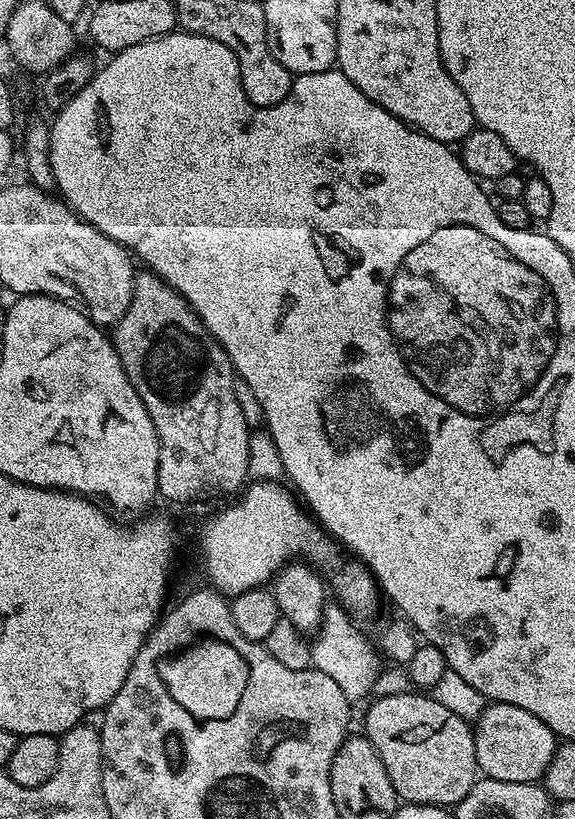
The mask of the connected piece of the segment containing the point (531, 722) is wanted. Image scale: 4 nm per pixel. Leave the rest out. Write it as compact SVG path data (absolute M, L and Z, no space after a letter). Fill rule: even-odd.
M489 703L484 713L474 722L474 746L476 747L476 767L481 777L498 782L526 782L534 784L543 781L546 766L550 766L550 758L554 758L558 737L542 722L542 718L534 718L530 710L522 710L522 706Z

